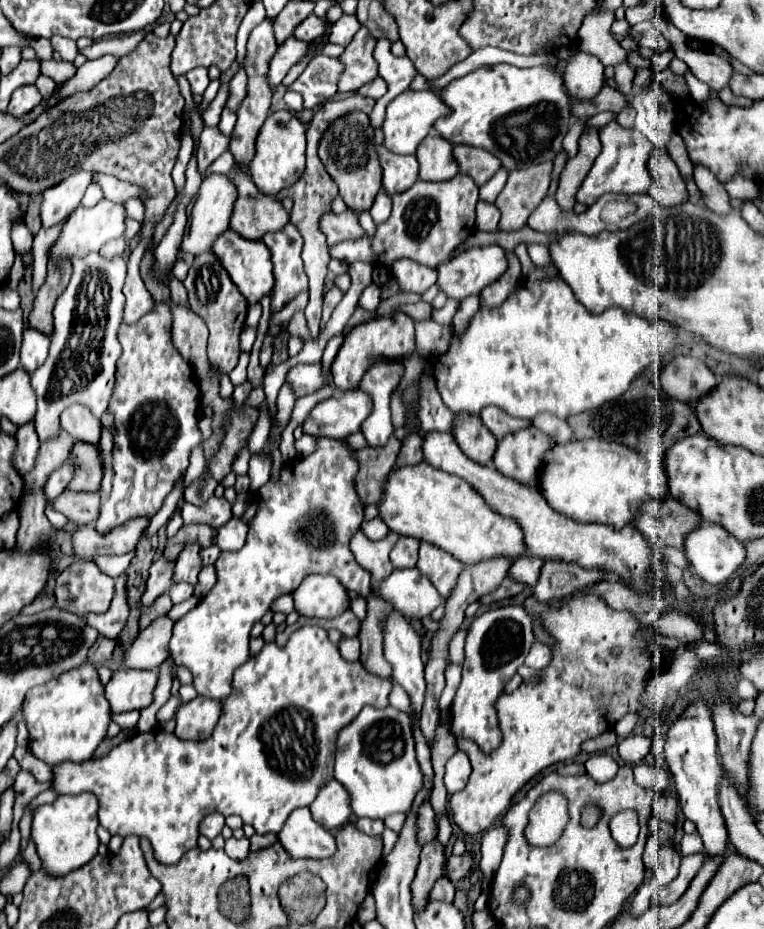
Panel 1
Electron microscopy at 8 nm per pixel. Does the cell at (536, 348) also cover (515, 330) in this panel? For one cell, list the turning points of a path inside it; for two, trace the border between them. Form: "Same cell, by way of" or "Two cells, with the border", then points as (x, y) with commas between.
Same cell, by way of (529, 339)

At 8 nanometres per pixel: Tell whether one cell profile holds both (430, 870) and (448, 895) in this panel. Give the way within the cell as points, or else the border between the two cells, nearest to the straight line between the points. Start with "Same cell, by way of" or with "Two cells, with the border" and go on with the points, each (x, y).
Two cells, with the border (429, 897), (430, 890), (432, 890), (434, 882), (436, 882), (436, 880), (438, 880), (440, 876), (446, 874)

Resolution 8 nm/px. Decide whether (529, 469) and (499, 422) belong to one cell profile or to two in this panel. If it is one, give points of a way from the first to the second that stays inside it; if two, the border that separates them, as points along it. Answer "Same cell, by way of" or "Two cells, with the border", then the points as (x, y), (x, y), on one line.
Two cells, with the border (499, 439), (504, 438), (505, 435), (511, 434), (512, 432), (517, 432), (518, 430), (523, 430), (524, 428), (533, 425)

